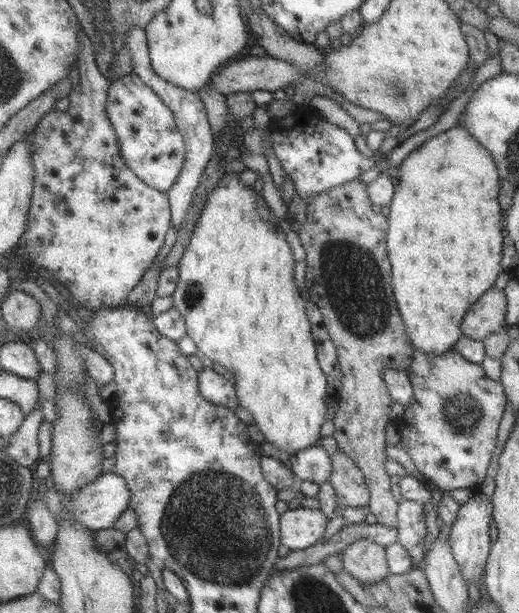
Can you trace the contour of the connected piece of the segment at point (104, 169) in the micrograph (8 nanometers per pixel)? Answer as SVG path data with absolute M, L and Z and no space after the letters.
M80 31L77 34L77 42L79 42L79 47L77 48L77 53L75 53L75 66L79 70L80 80L73 86L73 89L67 96L69 107L65 111L59 111L55 107L52 107L41 116L32 132L33 191L31 192L26 226L16 246L21 248L20 251L27 252L28 258L41 269L41 272L51 277L52 283L61 285L67 289L68 293L72 295L74 303L79 307L94 312L109 307L121 307L126 303L126 297L134 289L137 282L141 280L147 267L153 263L160 247L163 246L166 231L171 227L171 214L166 194L144 184L123 161L115 130L110 124L105 109L110 81L106 80L97 69L95 57L92 55L92 44L84 31Z

